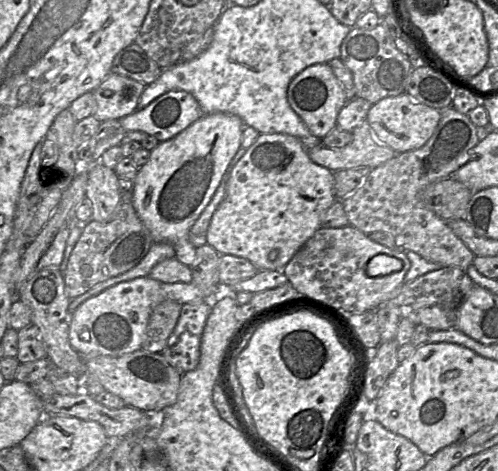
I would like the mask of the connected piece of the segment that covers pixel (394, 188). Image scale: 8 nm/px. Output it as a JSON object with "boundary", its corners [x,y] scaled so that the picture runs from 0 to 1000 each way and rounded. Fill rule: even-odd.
{"boundary":[[[904,225],[884,231],[886,253],[863,295],[835,318],[799,325],[777,344],[749,357],[715,403],[687,425],[701,478],[733,497],[765,490],[785,497],[799,529],[831,533],[851,550],[886,567],[922,567],[936,573],[954,541],[922,507],[900,471],[861,446],[843,427],[843,408],[861,391],[902,378],[946,338],[946,318],[960,306],[958,268],[938,242],[928,242]]]}

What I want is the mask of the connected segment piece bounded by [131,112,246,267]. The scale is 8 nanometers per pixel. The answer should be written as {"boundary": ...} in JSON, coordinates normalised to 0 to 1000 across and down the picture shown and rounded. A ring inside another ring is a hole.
{"boundary":[[[410,242],[347,293],[319,301],[301,321],[297,344],[277,359],[267,384],[263,431],[277,461],[301,490],[307,512],[341,516],[351,531],[351,548],[380,567],[394,563],[394,524],[380,512],[382,486],[424,427],[460,346],[482,316],[492,270],[484,251],[468,242]]]}

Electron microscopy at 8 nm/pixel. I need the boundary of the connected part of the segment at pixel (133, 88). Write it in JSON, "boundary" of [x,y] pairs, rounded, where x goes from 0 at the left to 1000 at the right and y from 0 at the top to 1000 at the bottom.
{"boundary":[[[221,155],[185,193],[193,212],[189,246],[201,257],[241,255],[277,231],[293,180],[263,166]]]}

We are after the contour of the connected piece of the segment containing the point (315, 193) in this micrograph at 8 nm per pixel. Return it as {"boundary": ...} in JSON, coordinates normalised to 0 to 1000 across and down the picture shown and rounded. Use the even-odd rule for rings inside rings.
{"boundary":[[[524,282],[462,367],[450,418],[416,488],[416,518],[442,541],[500,552],[520,575],[568,575],[596,533],[647,482],[649,456],[675,423],[671,365],[631,346],[602,295],[570,282]]]}

